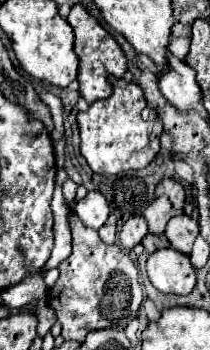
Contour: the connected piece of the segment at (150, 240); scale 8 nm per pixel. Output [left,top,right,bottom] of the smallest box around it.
[142,233,170,253]

